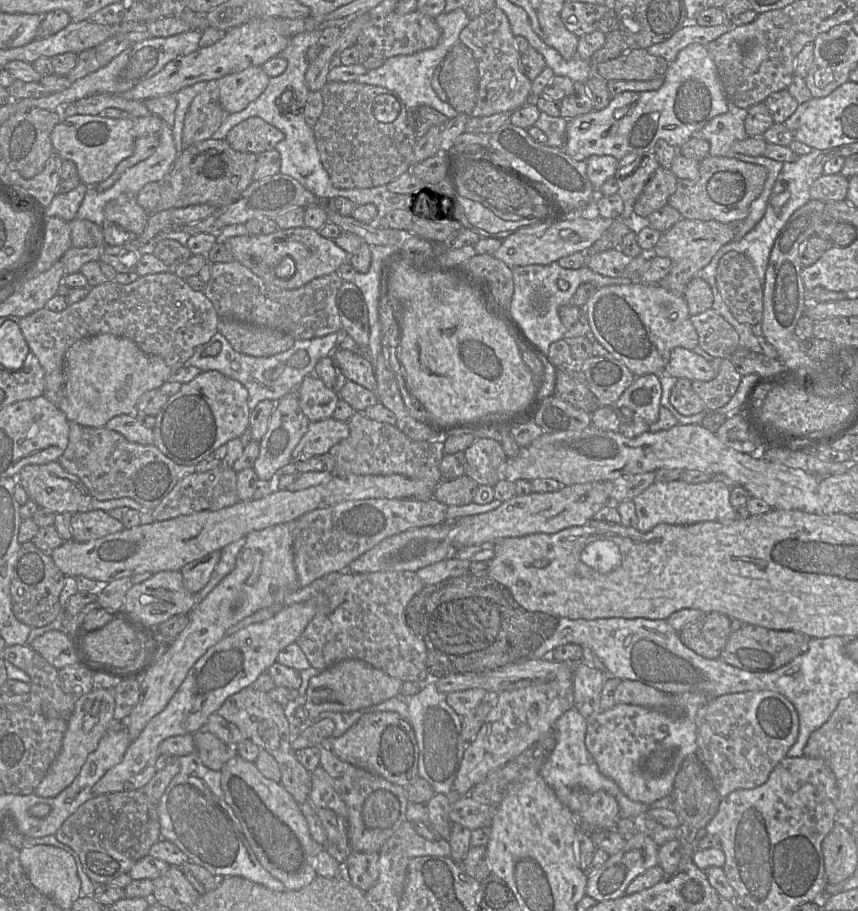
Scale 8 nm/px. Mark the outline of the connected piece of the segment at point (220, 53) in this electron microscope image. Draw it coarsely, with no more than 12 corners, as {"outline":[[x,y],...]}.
{"outline":[[262,18],[118,94],[145,100],[279,55],[291,37]]}

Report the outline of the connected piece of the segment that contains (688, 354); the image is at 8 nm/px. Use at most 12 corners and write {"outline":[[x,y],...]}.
{"outline":[[683,347],[663,373],[691,381],[716,376],[709,361]]}

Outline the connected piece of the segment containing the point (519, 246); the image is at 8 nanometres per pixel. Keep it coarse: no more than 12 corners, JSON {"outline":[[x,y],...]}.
{"outline":[[584,209],[535,233],[516,231],[493,255],[511,269],[587,249],[611,221]]}

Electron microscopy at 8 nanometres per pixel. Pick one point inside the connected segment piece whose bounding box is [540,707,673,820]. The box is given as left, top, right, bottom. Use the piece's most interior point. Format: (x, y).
(570, 764)

